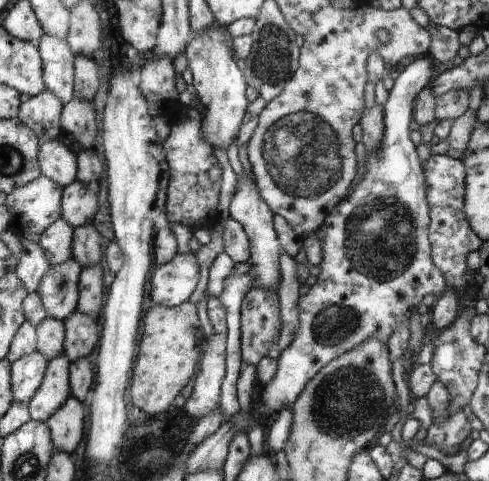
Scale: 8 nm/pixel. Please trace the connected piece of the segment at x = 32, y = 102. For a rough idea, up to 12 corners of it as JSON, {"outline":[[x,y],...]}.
{"outline":[[45,90],[24,97],[18,120],[39,144],[60,132],[62,100]]}

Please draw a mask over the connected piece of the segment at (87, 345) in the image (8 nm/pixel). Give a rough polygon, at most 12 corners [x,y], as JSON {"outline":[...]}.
{"outline":[[74,311],[65,323],[65,355],[78,360],[96,348],[98,328]]}

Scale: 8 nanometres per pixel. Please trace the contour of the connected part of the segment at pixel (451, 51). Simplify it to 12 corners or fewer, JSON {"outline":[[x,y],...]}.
{"outline":[[426,26],[428,55],[452,66],[460,48],[459,31],[446,26]]}

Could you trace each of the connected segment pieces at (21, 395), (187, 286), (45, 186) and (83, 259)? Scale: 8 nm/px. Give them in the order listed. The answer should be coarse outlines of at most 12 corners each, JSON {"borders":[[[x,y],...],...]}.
{"borders":[[[37,350],[12,364],[13,402],[29,403],[49,361]],[[192,252],[155,268],[150,305],[176,307],[198,286]],[[40,175],[4,204],[38,240],[62,217],[64,187]],[[91,222],[73,232],[73,259],[101,263],[101,239]]]}

